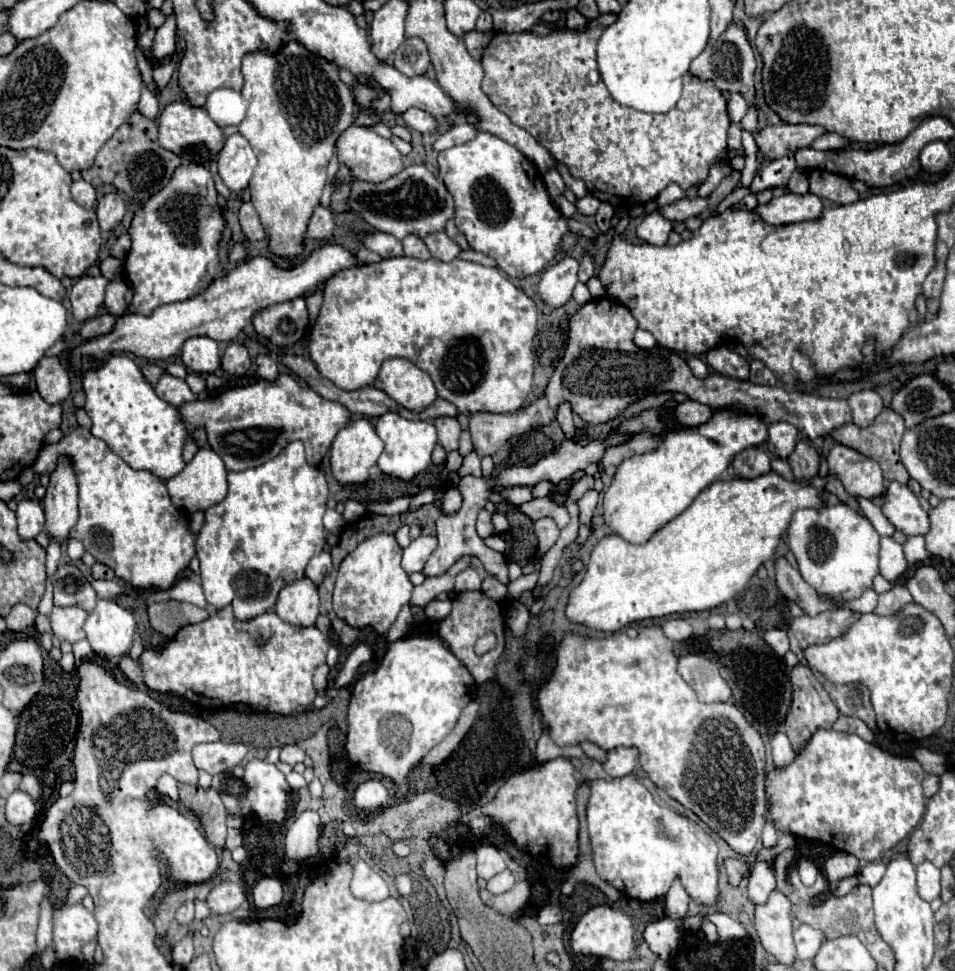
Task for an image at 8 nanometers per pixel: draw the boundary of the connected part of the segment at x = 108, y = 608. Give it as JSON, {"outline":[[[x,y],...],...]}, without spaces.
{"outline":[[[97,600],[95,610],[89,614],[83,626],[91,648],[103,656],[123,656],[129,652],[133,634],[135,634],[135,620],[133,614],[121,608],[113,600]]]}

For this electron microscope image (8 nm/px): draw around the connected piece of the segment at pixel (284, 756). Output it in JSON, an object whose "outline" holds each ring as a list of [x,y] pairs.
{"outline":[[[295,744],[293,746],[283,746],[281,754],[279,754],[279,760],[287,762],[291,766],[295,766],[297,762],[303,762],[303,758],[305,758],[305,752],[299,746],[295,746]]]}

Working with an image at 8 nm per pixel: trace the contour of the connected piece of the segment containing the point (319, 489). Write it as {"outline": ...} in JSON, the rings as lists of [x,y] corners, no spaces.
{"outline":[[[299,442],[287,444],[279,456],[267,460],[267,462],[261,464],[261,466],[247,468],[247,470],[241,470],[241,472],[229,472],[227,482],[229,482],[229,492],[227,492],[225,500],[205,510],[205,524],[203,524],[203,528],[201,528],[201,532],[199,532],[197,540],[195,540],[195,544],[197,544],[197,556],[199,556],[199,562],[201,562],[201,572],[199,572],[199,576],[201,576],[203,592],[205,592],[205,598],[207,598],[209,604],[213,604],[217,610],[227,604],[227,606],[233,608],[233,612],[235,612],[235,616],[237,616],[239,620],[249,620],[249,618],[253,618],[253,616],[257,616],[257,614],[263,614],[263,612],[271,610],[271,608],[275,606],[275,600],[277,600],[279,590],[281,590],[285,584],[291,584],[291,582],[303,578],[303,576],[305,576],[305,566],[307,566],[307,562],[309,562],[313,556],[317,556],[319,552],[323,552],[323,538],[327,536],[327,532],[323,534],[323,522],[321,522],[321,518],[323,518],[323,514],[325,514],[325,510],[327,510],[325,502],[327,502],[327,496],[329,496],[329,488],[327,488],[327,480],[325,480],[323,472],[319,472],[319,468],[307,464],[305,452],[303,452],[303,444],[299,444]]]}

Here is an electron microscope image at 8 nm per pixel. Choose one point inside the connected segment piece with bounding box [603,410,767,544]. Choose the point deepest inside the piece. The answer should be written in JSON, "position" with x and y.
{"position":[649,490]}

